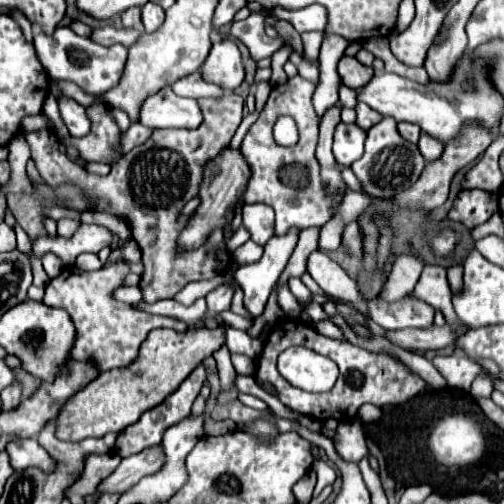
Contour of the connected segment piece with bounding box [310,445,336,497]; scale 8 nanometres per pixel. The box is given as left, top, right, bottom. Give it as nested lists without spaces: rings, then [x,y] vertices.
[[[312,445],[310,451],[312,451],[312,457],[314,457],[314,461],[312,461],[312,469],[314,469],[316,477],[318,477],[316,487],[314,487],[313,491],[313,497],[317,497],[326,485],[332,485],[332,483],[334,483],[334,479],[336,479],[336,471],[334,471],[334,467],[330,467],[330,465],[322,459],[322,453],[320,453],[320,449],[318,449],[316,445]]]

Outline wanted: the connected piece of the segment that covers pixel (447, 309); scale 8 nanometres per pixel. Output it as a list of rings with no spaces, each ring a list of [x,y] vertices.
[[[426,265],[416,287],[414,287],[414,297],[430,303],[434,309],[438,309],[446,323],[460,323],[456,313],[454,313],[454,307],[452,307],[452,301],[450,301],[450,285],[448,285],[448,279],[446,279],[446,269],[442,265]]]

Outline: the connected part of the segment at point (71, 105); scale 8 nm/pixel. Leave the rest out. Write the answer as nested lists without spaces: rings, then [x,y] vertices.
[[[58,97],[58,109],[60,109],[60,117],[62,117],[66,129],[70,131],[70,135],[84,137],[88,133],[90,125],[88,125],[86,109],[82,105],[78,105],[74,99]]]

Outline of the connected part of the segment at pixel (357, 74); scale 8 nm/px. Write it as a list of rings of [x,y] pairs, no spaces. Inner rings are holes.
[[[342,57],[338,63],[338,73],[340,73],[340,81],[346,87],[360,89],[372,79],[374,69],[362,65],[360,61],[356,61],[356,57]]]

